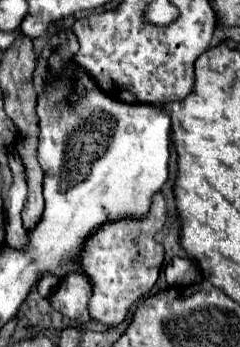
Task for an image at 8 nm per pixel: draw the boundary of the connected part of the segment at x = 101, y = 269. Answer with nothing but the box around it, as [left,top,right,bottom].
[82,193,166,325]

